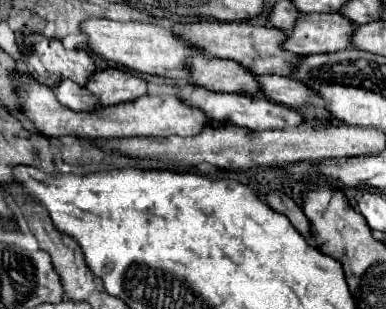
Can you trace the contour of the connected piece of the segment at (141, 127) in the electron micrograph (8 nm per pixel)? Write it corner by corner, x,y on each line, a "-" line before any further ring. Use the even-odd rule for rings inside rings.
16,75
22,113
32,119
32,123
50,137
76,137
76,139
110,139
110,137
192,137
200,133
210,119
198,107
186,105
178,95
144,95
132,103
120,103
114,107
102,107
102,113
74,113
58,103
56,95
38,85
30,75

